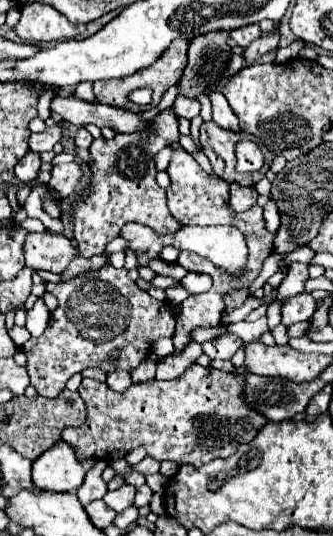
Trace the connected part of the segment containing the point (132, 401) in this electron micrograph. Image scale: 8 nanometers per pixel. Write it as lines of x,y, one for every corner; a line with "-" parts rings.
201,365
189,367
183,377
173,381
153,379
147,383
135,383
125,393
117,393
109,389
107,383
101,383
97,379
83,379
79,387
79,395
87,405
87,421
77,429
63,431
63,441
75,447
79,459
99,457
103,461
115,461
125,457
131,449
143,447
147,455
157,461
175,461
177,465
203,467
209,461
231,457
239,445
253,441
253,437
257,437
261,427
269,423
265,415
261,415
259,411
251,409
245,403
243,387
245,381
241,379
241,375
225,373

